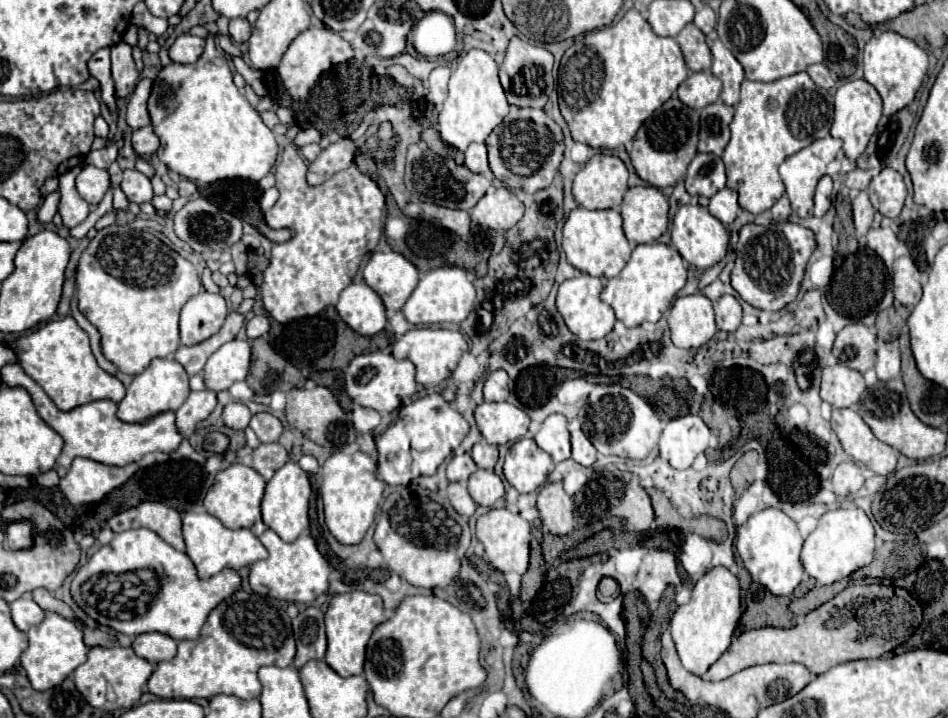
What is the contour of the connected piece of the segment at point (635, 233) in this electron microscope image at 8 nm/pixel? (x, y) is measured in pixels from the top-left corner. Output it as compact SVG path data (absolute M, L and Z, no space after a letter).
M634 186L624 196L622 218L630 244L654 242L668 228L668 200L654 186Z

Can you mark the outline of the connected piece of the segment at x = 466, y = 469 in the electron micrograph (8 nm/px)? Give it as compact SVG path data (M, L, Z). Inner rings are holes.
M456 454L450 462L448 462L448 468L446 468L446 474L448 474L448 480L450 482L466 482L470 478L472 472L476 472L478 466L474 464L472 456L470 454Z

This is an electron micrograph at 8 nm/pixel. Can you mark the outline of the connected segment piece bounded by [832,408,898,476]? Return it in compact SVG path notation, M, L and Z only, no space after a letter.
M834 408L832 430L840 438L840 444L846 450L846 454L858 462L864 462L876 474L886 476L896 468L898 450L880 442L856 410Z

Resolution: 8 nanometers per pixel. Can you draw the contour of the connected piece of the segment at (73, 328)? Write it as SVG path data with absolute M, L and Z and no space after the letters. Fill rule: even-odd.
M66 316L64 320L48 322L42 328L38 328L34 334L16 338L10 344L18 352L20 366L24 368L24 372L34 382L38 382L44 388L44 392L52 398L52 402L64 412L74 410L92 400L102 400L102 398L120 402L126 394L124 384L116 376L104 372L98 366L90 350L88 334L76 324L72 316Z

